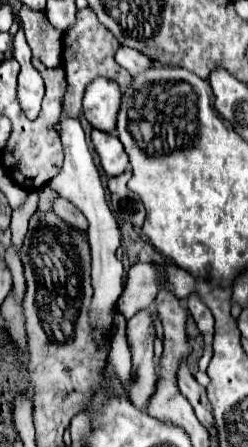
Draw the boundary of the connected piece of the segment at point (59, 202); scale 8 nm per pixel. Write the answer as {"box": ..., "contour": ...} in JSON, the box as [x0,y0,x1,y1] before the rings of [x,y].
{"box":[52,198,86,230],"contour":[[[56,198],[56,200],[52,202],[52,210],[54,210],[58,216],[62,216],[64,222],[70,222],[72,226],[78,226],[78,228],[86,230],[86,218],[84,218],[84,214],[82,214],[72,202],[66,202],[64,198]]]}

